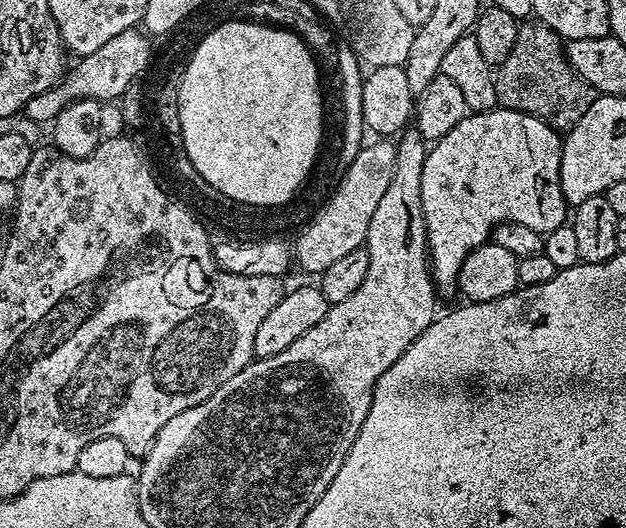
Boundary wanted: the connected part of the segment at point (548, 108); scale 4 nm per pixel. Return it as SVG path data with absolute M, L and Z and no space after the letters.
M527 19L520 24L517 31L517 43L513 43L513 51L509 51L509 59L497 67L495 73L495 99L502 108L516 109L522 113L533 115L560 131L571 129L589 111L597 94L593 86L585 83L581 75L569 63L564 38L555 33L548 25L538 19Z

